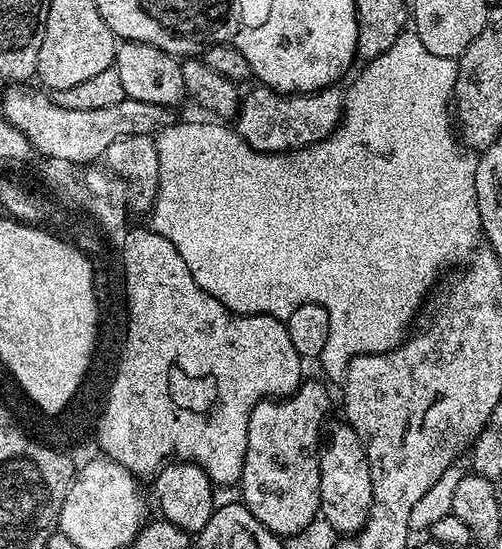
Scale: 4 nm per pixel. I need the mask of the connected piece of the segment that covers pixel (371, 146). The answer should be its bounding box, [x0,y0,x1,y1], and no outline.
[148,30,482,382]

